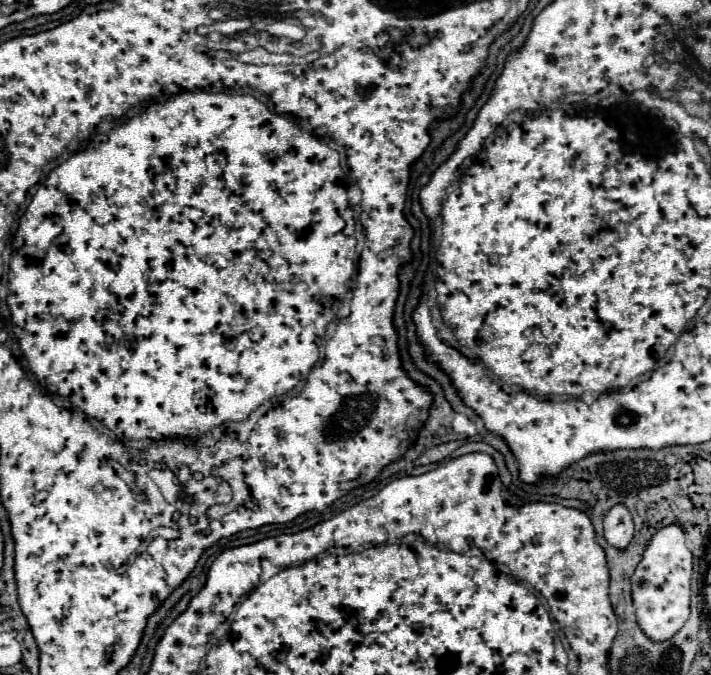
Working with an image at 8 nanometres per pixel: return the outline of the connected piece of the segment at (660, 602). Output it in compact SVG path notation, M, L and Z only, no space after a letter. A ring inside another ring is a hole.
M678 524L660 528L650 538L650 544L646 546L642 560L632 576L632 600L636 608L636 620L644 630L644 634L648 634L648 638L662 642L664 638L672 638L672 634L676 634L684 626L690 614L690 576L692 576L692 552L686 544L686 532Z

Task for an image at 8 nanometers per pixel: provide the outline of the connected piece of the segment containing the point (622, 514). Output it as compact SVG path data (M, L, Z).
M624 504L612 506L604 516L604 538L616 548L628 546L634 534L634 522Z

